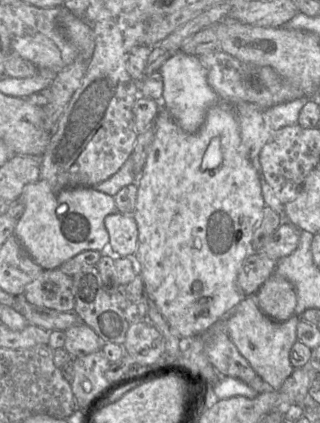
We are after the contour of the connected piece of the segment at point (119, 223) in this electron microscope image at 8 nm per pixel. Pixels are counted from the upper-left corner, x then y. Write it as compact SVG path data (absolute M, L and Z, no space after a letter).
M115 212L105 218L109 243L117 257L134 255L138 248L138 226L133 215Z

